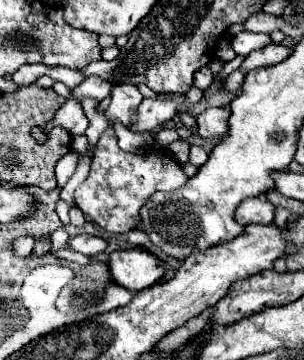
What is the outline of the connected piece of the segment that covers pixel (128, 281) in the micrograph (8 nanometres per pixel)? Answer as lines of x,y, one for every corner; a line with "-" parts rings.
140,247
114,251
110,255
108,267
114,283
132,293
140,293
142,289
164,281
164,277
172,273
172,267
168,263
160,261
156,255

